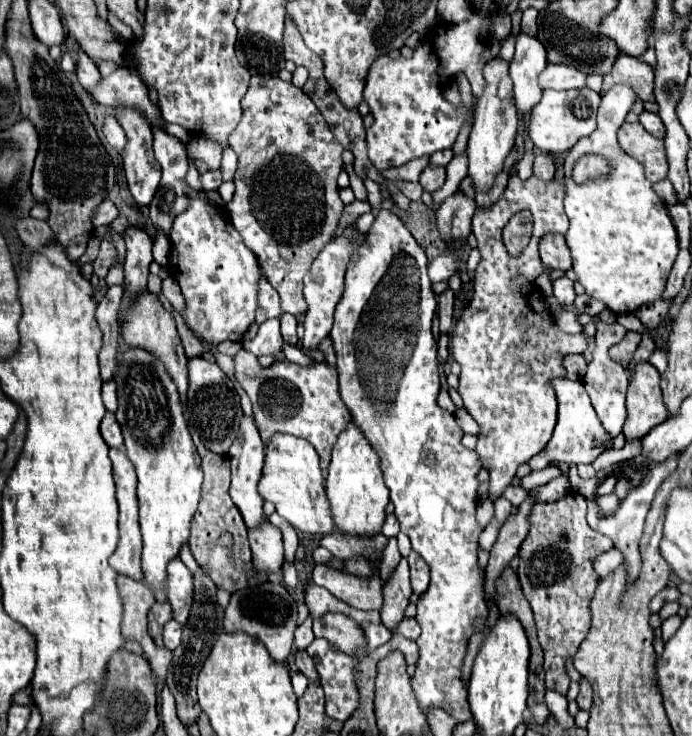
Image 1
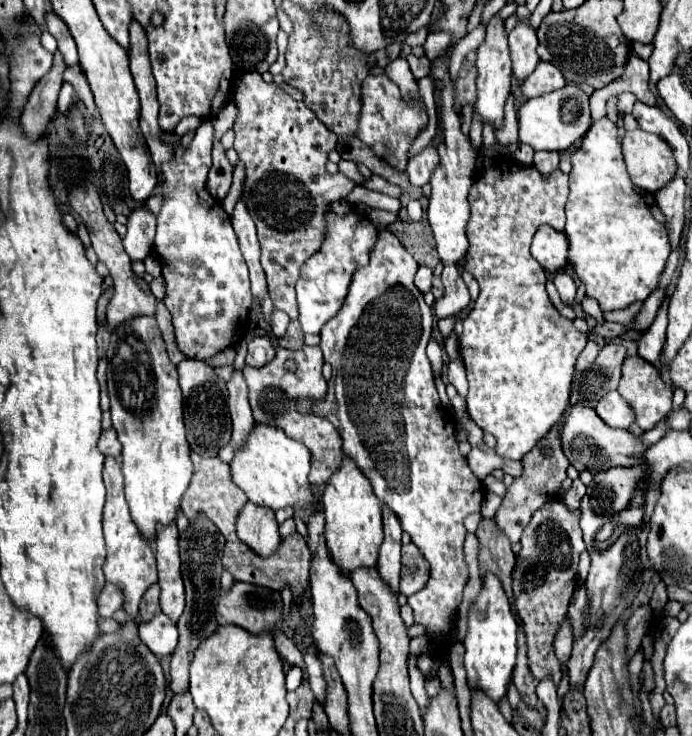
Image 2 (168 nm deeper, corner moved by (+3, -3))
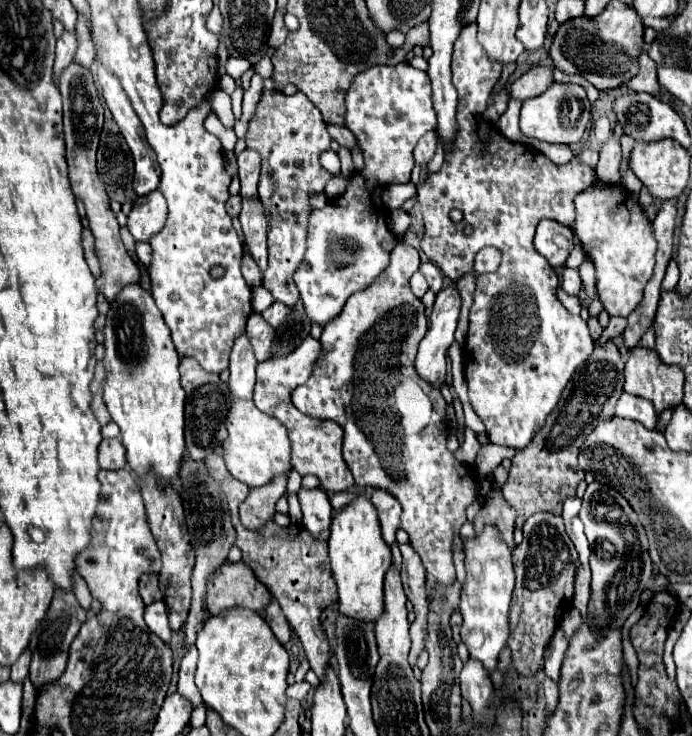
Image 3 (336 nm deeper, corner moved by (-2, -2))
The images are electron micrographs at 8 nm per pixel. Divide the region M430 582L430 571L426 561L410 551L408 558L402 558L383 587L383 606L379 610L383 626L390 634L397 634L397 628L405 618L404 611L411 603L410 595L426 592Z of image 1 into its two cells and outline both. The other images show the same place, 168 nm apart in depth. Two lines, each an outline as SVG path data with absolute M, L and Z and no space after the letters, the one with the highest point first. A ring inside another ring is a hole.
M410 551L408 555L410 584L412 592L417 595L422 595L426 592L430 582L430 571L426 561L416 553L416 551Z
M406 558L400 560L383 589L384 604L379 610L381 621L390 634L397 634L397 628L405 618L404 611L411 603L410 595L413 593L410 584L409 563Z

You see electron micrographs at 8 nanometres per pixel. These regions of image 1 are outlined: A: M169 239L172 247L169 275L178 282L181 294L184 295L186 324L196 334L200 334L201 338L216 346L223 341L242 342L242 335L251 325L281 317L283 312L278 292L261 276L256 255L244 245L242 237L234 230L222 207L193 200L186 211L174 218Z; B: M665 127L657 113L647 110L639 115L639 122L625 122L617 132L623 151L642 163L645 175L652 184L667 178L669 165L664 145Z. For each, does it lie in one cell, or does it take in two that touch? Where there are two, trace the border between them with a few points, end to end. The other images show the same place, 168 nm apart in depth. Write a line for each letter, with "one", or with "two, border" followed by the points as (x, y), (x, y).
A: two, border (261, 276), (258, 281), (257, 307), (255, 311), (255, 320), (257, 322)
B: two, border (639, 121), (652, 135), (662, 140)

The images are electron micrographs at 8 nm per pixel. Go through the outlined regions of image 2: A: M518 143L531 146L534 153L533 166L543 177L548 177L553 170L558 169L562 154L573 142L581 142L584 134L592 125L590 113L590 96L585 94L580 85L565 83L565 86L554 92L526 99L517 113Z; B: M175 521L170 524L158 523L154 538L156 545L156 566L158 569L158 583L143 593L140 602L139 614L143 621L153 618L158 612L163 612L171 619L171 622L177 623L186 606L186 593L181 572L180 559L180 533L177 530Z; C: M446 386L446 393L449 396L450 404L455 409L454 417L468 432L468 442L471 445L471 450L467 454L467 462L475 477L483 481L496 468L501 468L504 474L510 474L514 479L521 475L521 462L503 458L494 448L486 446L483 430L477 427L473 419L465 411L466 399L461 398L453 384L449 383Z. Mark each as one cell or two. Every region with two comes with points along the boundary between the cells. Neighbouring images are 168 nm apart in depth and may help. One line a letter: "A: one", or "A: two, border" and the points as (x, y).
A: two, border (535, 151), (556, 150), (561, 154)
B: two, border (158, 583), (159, 606), (162, 611)
C: one

